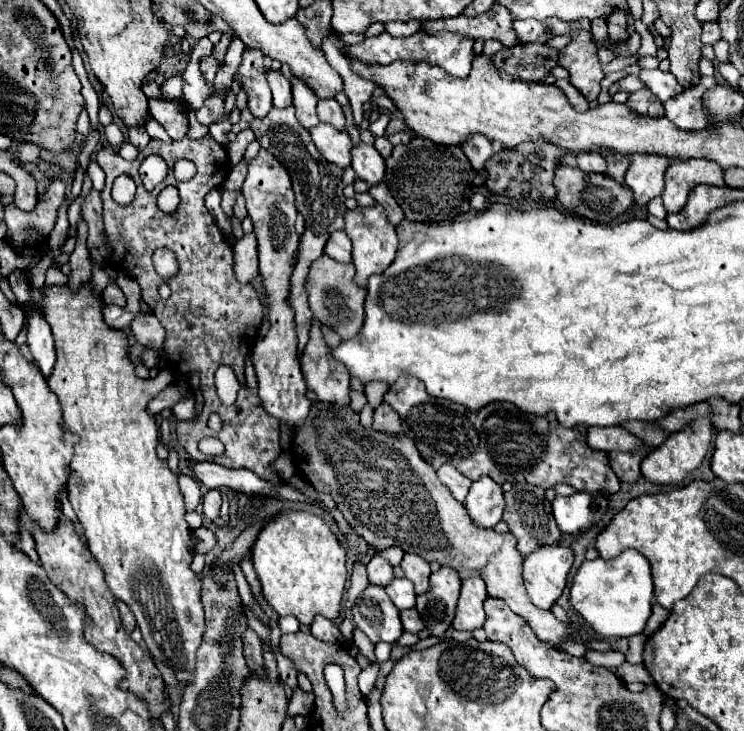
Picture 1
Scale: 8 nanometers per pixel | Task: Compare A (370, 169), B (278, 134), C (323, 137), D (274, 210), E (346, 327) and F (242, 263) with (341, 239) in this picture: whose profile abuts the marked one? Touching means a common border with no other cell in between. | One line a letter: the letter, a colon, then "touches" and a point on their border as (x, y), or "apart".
A: apart
B: touches (329, 237)
C: apart
D: apart
E: touches (335, 259)
F: apart

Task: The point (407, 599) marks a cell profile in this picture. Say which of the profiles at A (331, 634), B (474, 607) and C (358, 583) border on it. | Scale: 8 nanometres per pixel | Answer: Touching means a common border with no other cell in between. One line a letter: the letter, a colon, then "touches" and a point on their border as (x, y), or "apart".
A: apart
B: apart
C: apart

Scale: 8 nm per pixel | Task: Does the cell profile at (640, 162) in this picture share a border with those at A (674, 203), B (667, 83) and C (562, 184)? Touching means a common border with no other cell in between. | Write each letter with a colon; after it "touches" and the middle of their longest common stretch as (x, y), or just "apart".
A: touches (663, 178)
B: apart
C: touches (630, 191)

